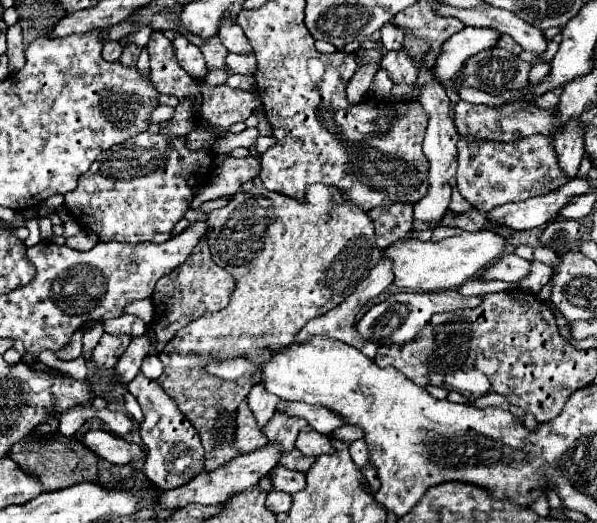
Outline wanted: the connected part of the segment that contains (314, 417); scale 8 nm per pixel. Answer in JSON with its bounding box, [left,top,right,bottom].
[278,401,346,435]

